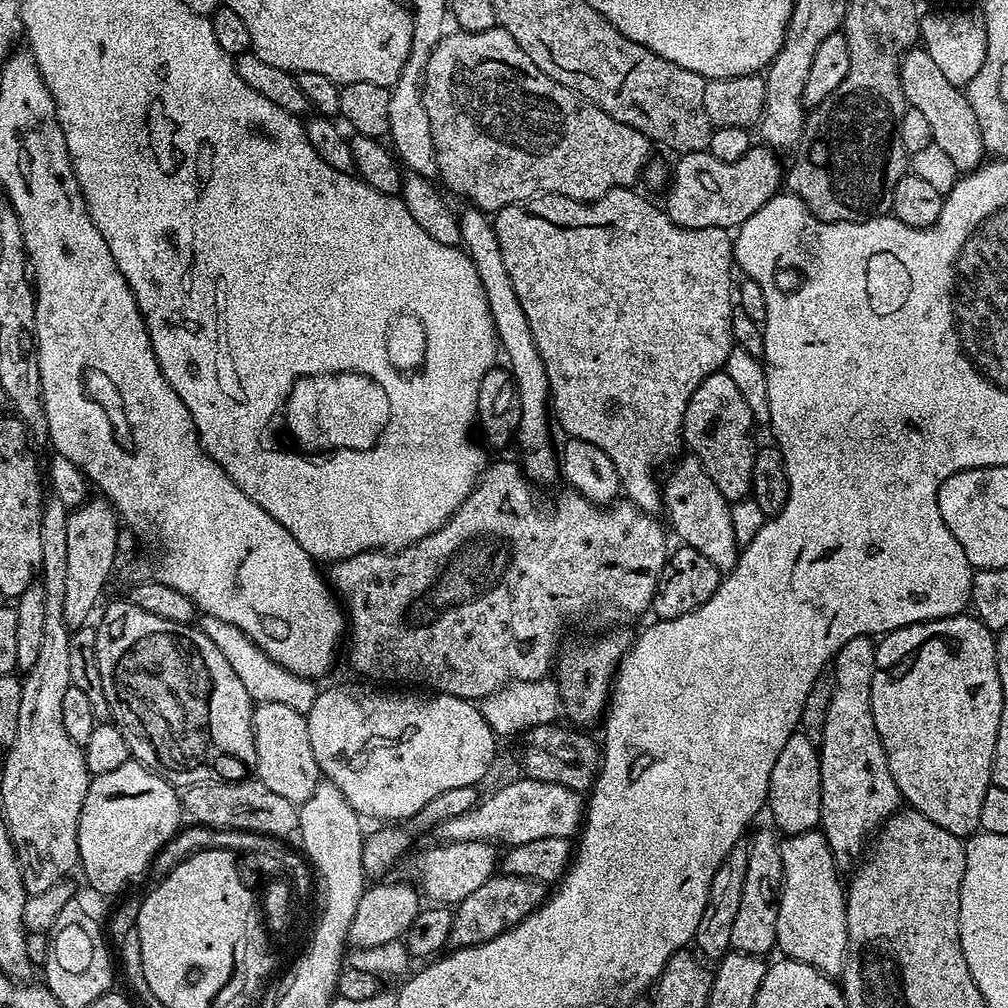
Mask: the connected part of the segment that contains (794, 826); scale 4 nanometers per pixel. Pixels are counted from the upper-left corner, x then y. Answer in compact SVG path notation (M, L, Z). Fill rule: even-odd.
M797 730L788 739L786 746L782 746L774 762L774 770L768 783L766 812L767 815L772 815L771 823L784 836L797 836L803 832L819 829L821 806L820 754L813 737Z

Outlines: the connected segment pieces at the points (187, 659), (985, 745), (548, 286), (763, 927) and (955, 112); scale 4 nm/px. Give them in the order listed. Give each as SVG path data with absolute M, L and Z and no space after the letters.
M120 598L105 610L104 617L100 620L100 629L94 633L94 639L96 665L100 667L102 674L102 686L106 690L111 719L119 728L122 738L126 738L131 759L137 764L145 764L150 771L157 772L160 777L180 790L190 789L195 784L211 784L217 778L224 782L235 780L241 775L240 764L255 765L256 738L252 729L254 702L250 694L246 694L246 686L242 686L242 678L238 678L238 674L230 670L230 662L222 658L222 650L218 650L218 646L214 646L214 642L210 642L210 638L206 638L206 634L200 631L199 627L158 618L158 614L150 614L147 610L142 610L142 606L134 606L127 598Z
M961 614L918 622L887 633L876 644L876 669L872 679L872 713L874 714L874 726L878 730L878 738L882 742L884 753L888 759L890 774L898 786L901 797L906 801L907 807L920 812L926 818L930 818L930 822L942 826L942 830L950 830L950 834L961 838L973 835L980 827L982 798L986 798L986 790L993 787L994 746L996 745L998 726L1002 718L1002 686L998 678L996 636L993 632L982 621L976 619L975 615Z
M615 188L602 198L587 202L571 200L565 196L534 196L531 200L521 200L519 204L500 209L495 213L494 223L498 246L502 246L502 262L506 262L506 274L510 274L510 282L514 282L514 294L518 294L518 302L522 302L526 322L530 322L530 334L534 334L538 354L542 354L542 362L546 366L550 408L554 413L555 423L556 420L560 423L565 437L598 446L598 450L602 450L602 454L606 454L606 458L614 462L614 470L618 470L620 486L627 503L649 514L656 514L656 511L659 513L662 508L662 484L658 476L656 480L656 471L664 463L667 465L681 455L686 406L702 381L723 369L734 347L731 332L734 257L733 237L729 229L678 226L668 217L663 207L656 205L655 208L646 197L639 196L632 188Z
M771 827L768 828L760 828L756 833L753 831L752 841L750 841L751 836L747 841L746 870L748 873L746 882L742 886L742 902L738 905L738 915L734 918L734 930L730 930L730 942L735 951L761 958L767 957L767 952L776 948L778 896L774 889L777 887L778 880L777 877L772 877L772 872L780 874L784 870L780 857L781 837Z
M923 46L909 48L904 57L900 59L900 85L907 107L917 108L922 110L922 114L926 114L933 144L936 144L937 148L941 149L954 162L954 166L960 174L972 172L985 163L986 149L982 130L978 126L978 118L974 114L974 106L970 106L967 95L959 87L952 85L942 71L938 70L937 63L930 58L930 54Z

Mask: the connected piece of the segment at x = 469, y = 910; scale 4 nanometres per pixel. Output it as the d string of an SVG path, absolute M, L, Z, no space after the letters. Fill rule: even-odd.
M496 874L480 888L459 902L453 911L449 945L454 948L468 948L496 937L505 929L528 916L546 898L545 885L541 881L522 879L520 876Z

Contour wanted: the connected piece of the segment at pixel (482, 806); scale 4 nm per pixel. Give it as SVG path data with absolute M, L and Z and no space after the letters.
M519 778L509 784L501 786L497 792L485 795L475 808L466 810L466 814L458 814L458 818L446 818L439 821L434 828L435 834L441 836L441 841L447 843L486 843L493 846L511 846L534 842L537 838L550 838L554 836L571 837L582 823L582 796L572 788L567 788L554 782L542 782Z

